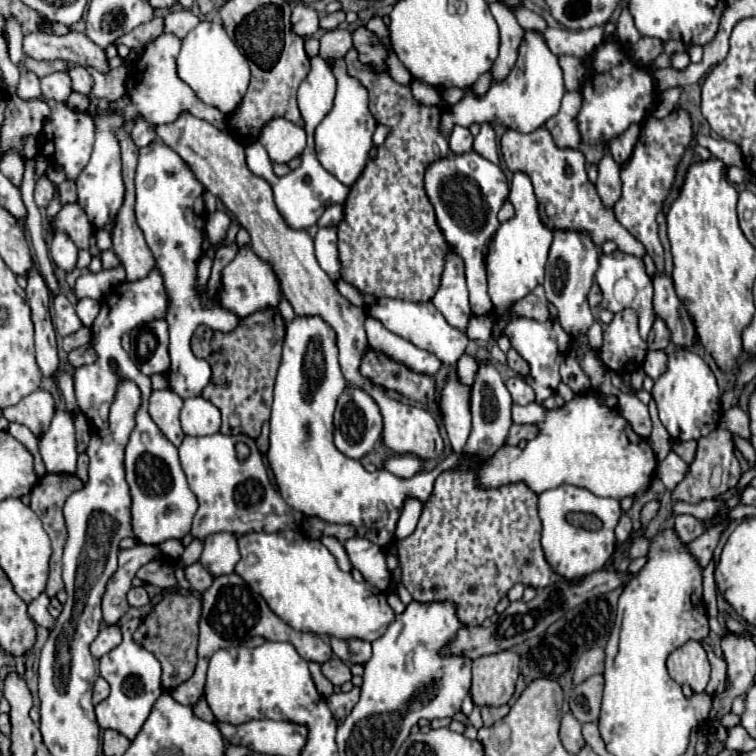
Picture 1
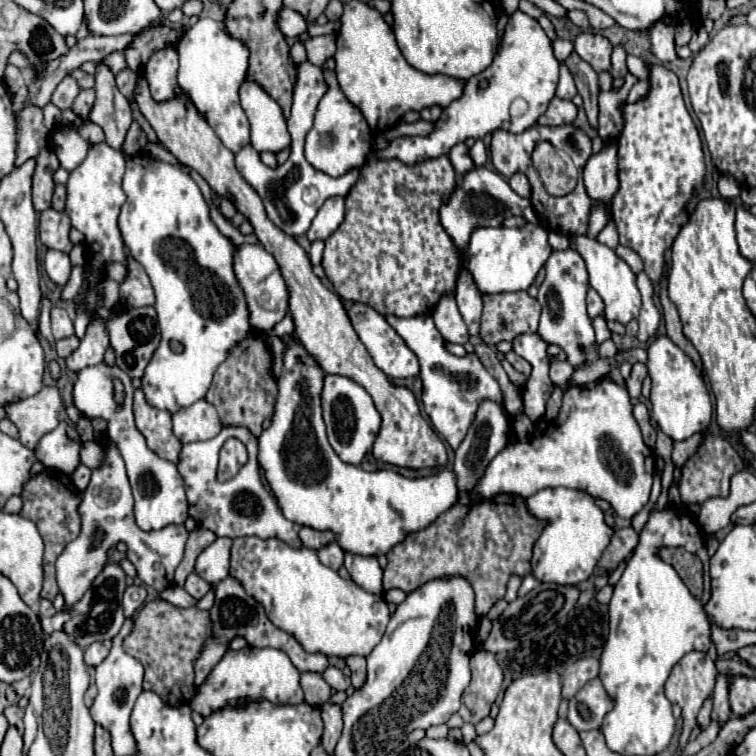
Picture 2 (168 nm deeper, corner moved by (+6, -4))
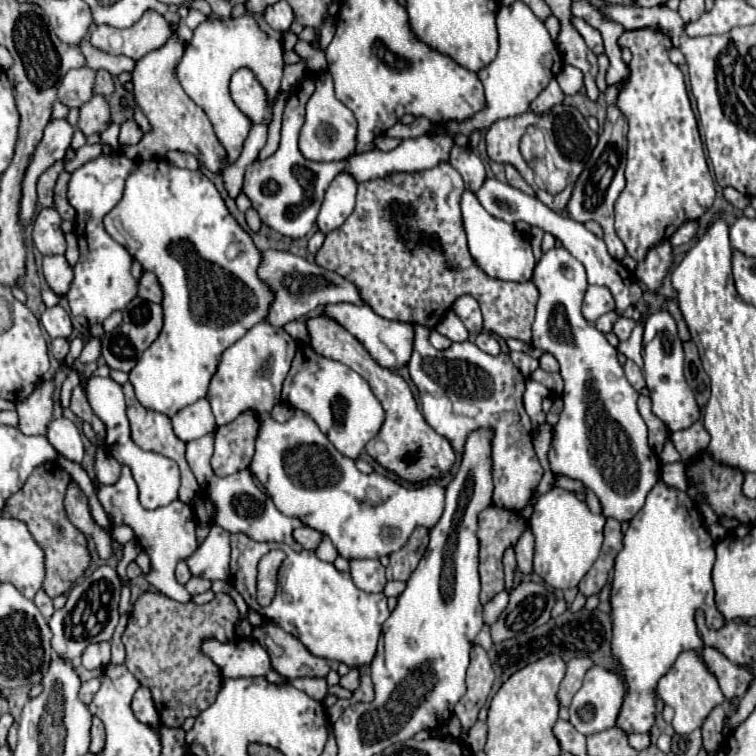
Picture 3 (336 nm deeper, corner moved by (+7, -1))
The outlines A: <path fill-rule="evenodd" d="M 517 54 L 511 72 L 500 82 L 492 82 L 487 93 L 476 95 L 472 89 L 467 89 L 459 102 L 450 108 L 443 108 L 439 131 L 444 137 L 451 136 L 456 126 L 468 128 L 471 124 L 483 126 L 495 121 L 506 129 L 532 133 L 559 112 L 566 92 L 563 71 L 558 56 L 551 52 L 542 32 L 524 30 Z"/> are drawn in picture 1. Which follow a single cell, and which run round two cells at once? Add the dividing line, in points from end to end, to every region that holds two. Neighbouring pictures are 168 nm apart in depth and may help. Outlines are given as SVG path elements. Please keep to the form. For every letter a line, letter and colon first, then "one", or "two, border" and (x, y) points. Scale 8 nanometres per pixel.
A: one

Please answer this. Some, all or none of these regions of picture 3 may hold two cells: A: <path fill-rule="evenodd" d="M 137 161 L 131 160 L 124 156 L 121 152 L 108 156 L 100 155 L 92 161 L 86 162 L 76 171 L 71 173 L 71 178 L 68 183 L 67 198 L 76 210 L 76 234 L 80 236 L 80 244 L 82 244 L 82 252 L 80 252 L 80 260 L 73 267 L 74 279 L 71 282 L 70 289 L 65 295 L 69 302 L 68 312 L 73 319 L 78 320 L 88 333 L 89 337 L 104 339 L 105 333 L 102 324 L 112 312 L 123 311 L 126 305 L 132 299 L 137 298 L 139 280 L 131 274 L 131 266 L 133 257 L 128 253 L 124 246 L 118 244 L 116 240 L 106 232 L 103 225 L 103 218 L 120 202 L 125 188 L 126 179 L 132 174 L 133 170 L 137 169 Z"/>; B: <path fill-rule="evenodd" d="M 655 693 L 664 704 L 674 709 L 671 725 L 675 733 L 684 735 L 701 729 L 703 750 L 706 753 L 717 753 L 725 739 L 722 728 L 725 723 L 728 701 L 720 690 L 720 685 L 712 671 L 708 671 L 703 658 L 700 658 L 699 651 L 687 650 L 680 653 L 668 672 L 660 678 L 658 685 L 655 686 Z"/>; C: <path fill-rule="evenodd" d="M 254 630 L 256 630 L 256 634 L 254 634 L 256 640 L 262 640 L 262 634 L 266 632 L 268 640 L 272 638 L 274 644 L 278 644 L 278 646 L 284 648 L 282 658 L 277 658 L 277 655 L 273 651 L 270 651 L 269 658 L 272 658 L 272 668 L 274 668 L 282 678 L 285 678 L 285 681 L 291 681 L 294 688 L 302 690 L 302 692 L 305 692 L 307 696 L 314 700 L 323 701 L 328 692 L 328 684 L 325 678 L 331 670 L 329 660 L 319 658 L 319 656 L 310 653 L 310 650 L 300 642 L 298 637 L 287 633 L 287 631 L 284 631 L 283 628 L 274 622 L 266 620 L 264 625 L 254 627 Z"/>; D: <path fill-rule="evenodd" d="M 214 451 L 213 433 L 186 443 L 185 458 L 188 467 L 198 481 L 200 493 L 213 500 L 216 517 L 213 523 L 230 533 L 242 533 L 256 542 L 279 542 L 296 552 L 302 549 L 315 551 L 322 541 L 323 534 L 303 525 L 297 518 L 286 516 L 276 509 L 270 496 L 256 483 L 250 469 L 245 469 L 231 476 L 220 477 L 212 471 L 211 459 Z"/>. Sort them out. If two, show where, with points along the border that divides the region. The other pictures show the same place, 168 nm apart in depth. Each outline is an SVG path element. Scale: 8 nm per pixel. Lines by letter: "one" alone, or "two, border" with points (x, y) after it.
A: one
B: two, border (725, 705), (716, 705), (704, 718), (701, 728)
C: two, border (324, 679), (322, 677), (299, 676), (290, 680)
D: two, border (303, 525), (296, 527), (291, 533), (303, 548)

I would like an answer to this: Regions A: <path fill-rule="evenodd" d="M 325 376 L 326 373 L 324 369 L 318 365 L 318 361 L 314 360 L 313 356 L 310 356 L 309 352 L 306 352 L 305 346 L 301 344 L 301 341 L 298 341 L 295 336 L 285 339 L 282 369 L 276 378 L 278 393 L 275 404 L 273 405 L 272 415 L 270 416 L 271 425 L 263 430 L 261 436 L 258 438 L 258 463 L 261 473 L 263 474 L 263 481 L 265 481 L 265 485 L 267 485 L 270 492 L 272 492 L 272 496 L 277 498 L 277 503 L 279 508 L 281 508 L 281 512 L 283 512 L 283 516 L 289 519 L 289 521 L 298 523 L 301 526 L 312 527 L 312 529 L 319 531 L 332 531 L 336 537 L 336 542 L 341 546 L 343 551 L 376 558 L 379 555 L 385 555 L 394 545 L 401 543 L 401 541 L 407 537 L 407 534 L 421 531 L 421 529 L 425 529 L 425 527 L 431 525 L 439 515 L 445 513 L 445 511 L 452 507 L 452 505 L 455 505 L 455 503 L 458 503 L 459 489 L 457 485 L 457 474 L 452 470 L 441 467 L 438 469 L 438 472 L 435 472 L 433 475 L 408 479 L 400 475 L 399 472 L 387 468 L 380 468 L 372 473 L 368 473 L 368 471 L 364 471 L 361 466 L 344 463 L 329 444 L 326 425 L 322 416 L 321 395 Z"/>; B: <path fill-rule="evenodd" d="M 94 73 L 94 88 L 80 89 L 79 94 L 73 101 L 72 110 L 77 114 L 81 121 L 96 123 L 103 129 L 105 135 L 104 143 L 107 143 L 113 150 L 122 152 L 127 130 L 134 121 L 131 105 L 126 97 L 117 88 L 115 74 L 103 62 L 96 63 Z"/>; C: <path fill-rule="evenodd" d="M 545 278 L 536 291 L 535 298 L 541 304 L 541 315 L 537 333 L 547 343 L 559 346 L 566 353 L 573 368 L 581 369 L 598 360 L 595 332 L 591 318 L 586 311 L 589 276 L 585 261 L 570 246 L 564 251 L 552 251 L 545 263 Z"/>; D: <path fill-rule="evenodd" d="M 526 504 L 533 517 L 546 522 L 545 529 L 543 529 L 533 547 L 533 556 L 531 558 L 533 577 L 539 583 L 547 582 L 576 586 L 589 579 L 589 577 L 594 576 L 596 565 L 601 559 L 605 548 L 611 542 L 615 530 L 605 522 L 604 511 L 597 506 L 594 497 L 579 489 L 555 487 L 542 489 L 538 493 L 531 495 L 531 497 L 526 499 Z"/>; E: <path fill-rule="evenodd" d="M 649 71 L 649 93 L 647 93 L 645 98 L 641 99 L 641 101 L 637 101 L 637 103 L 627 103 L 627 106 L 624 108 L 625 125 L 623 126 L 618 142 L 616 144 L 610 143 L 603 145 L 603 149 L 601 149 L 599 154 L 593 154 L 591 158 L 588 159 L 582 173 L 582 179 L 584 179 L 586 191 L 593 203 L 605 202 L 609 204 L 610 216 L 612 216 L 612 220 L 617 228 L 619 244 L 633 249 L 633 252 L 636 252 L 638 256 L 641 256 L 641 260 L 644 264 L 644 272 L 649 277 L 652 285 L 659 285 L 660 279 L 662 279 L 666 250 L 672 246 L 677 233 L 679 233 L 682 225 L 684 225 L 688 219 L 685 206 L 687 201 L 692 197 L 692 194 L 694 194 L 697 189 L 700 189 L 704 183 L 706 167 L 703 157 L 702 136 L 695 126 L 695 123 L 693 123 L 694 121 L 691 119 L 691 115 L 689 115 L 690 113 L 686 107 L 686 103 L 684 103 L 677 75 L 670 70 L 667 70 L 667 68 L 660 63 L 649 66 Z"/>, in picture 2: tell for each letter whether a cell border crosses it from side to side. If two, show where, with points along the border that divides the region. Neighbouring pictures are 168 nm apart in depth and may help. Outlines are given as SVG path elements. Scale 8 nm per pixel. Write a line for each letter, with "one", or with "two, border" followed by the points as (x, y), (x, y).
A: one
B: two, border (94, 88), (93, 104), (81, 118)
C: one
D: one
E: two, border (617, 143), (616, 167), (618, 186), (612, 194), (609, 205)

